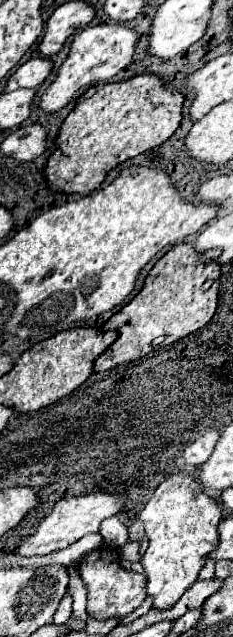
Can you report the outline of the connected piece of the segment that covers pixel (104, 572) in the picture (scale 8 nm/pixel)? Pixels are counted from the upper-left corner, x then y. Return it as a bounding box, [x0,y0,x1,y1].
[78,546,146,620]

